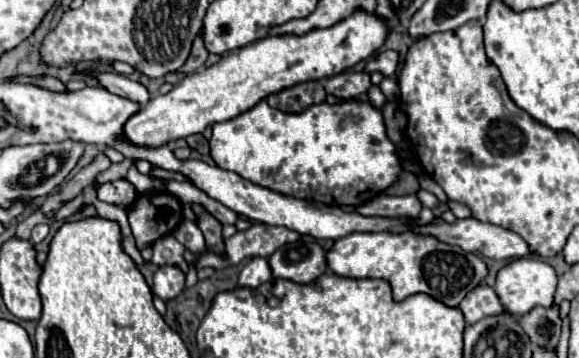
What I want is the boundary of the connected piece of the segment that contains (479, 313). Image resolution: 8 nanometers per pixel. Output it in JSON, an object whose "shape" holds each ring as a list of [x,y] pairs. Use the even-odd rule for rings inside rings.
{"shape":[[[487,284],[477,286],[475,290],[471,290],[471,294],[467,294],[467,298],[463,298],[459,308],[465,314],[467,324],[475,324],[485,316],[495,316],[495,314],[505,314],[507,312],[501,306],[495,290]]]}

